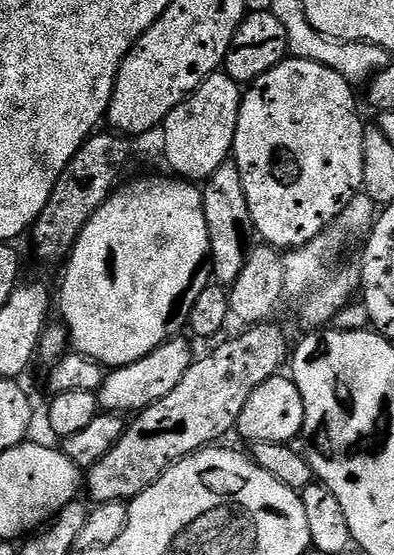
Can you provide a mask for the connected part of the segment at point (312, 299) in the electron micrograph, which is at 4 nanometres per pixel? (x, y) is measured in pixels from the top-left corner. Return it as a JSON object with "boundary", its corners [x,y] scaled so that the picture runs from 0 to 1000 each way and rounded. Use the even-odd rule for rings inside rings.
{"boundary":[[[901,353],[878,366],[848,405],[782,443],[739,450],[726,467],[726,530],[766,537],[766,573],[787,591],[817,591],[845,582],[848,571],[886,551],[914,515],[914,501],[865,472],[868,456],[886,436],[937,423],[954,398],[949,362],[926,353]],[[898,530],[898,535],[893,535]],[[827,580],[827,582],[825,582]]]}

